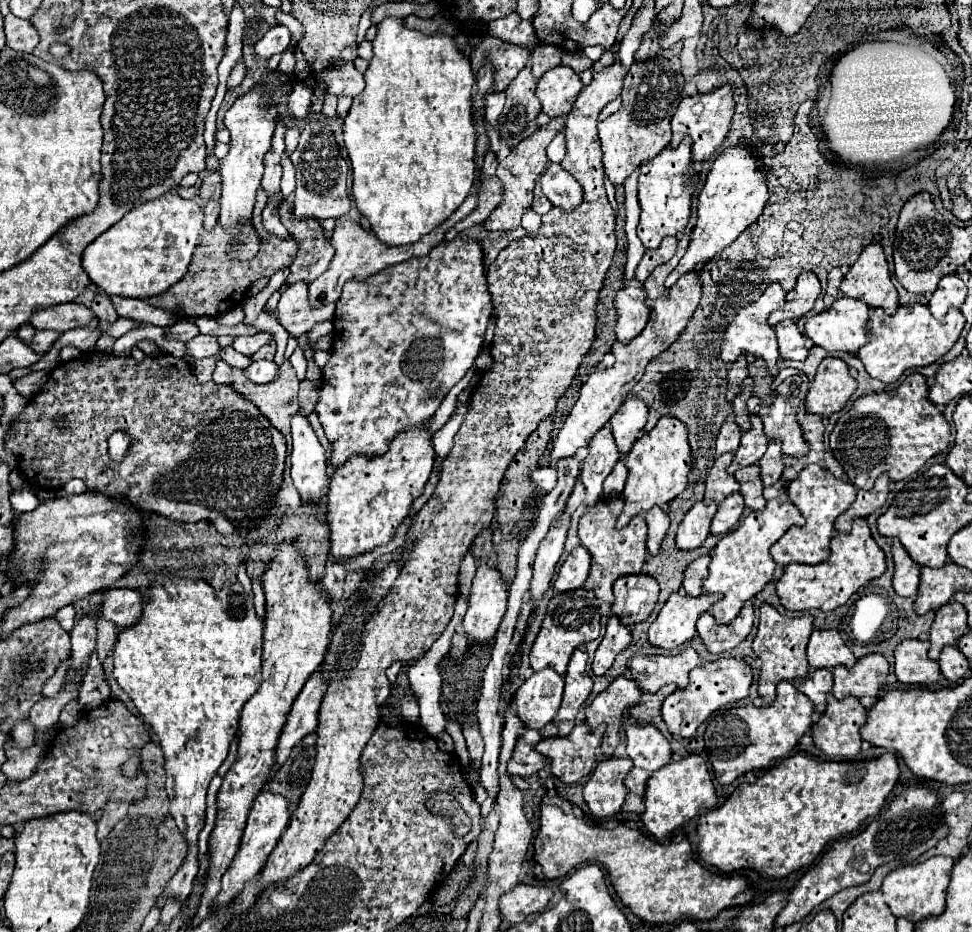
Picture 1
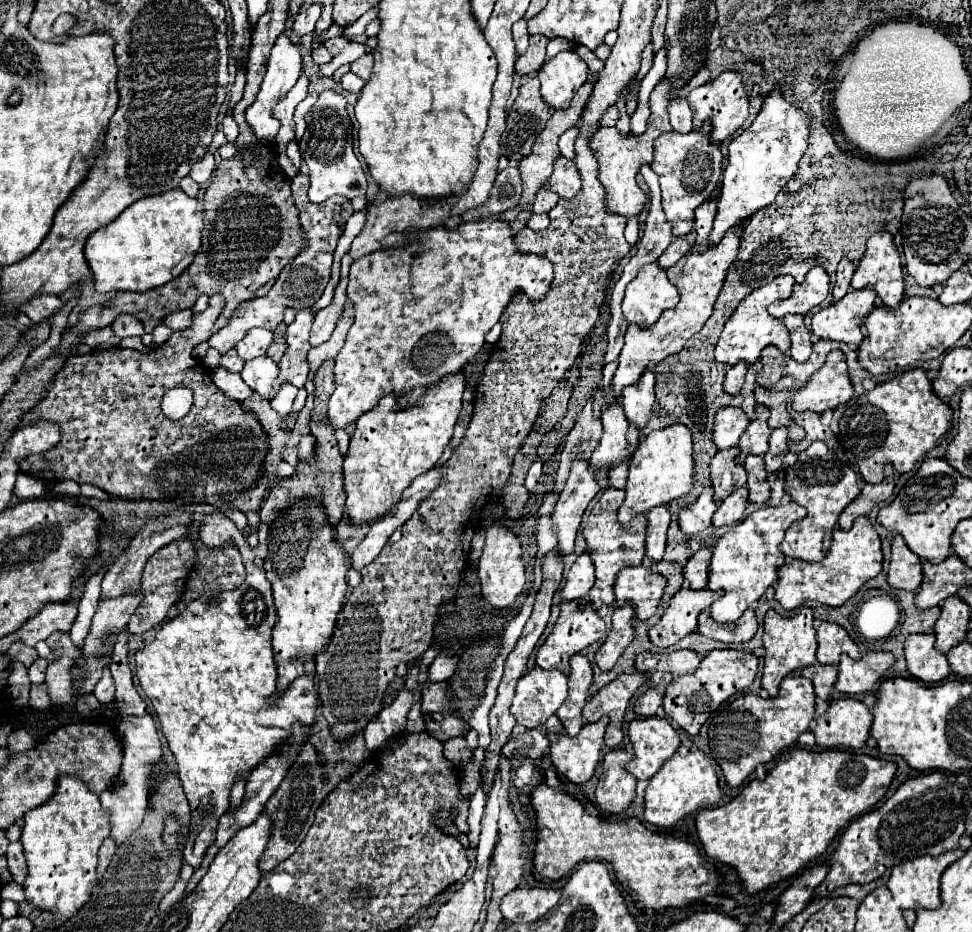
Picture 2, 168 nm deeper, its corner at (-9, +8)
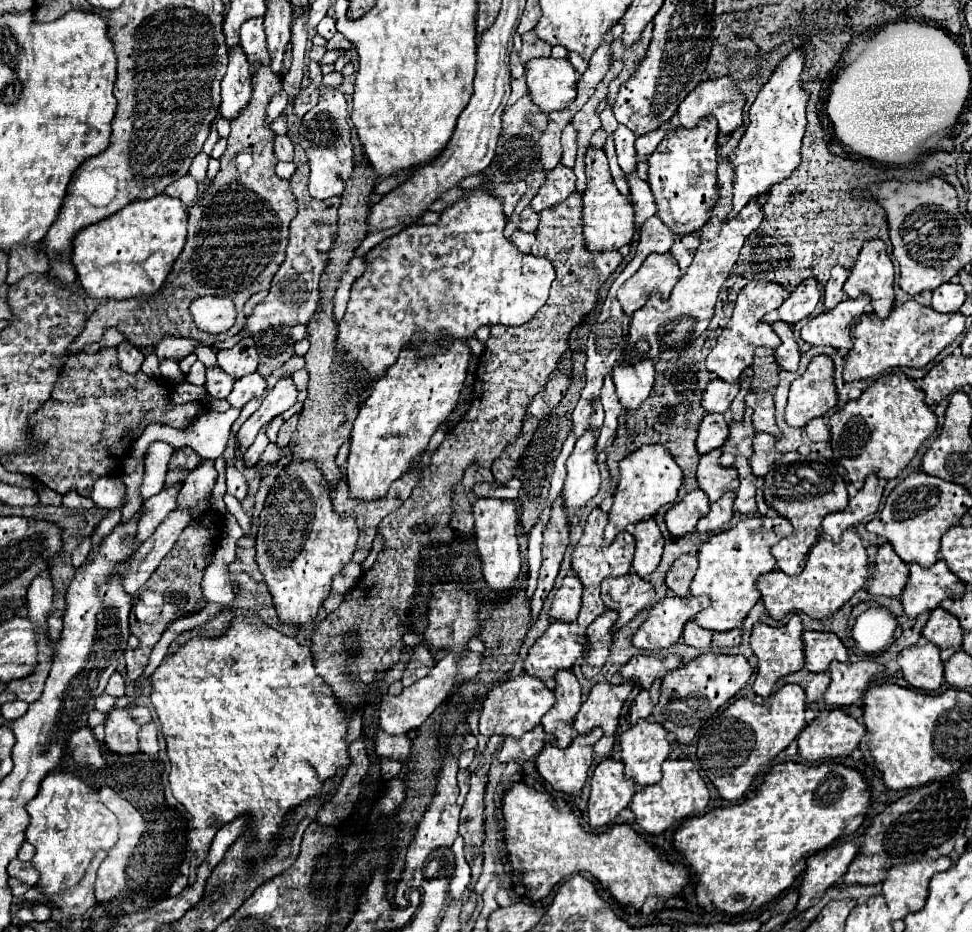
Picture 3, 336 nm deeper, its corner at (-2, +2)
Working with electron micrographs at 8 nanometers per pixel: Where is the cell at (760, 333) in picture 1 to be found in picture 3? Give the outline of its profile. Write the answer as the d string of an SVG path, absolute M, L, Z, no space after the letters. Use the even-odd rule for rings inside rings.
M753 280L749 282L737 296L733 316L729 324L723 328L717 346L709 352L707 356L707 370L717 374L725 382L737 382L739 374L751 366L751 358L755 348L767 346L767 348L777 348L779 336L773 332L773 328L767 322L761 322L761 316L769 310L775 310L783 304L785 300L785 288L777 282L767 282L767 280Z

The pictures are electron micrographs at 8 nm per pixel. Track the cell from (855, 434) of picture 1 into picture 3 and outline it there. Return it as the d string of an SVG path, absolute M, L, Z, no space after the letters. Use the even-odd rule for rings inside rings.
M891 372L875 380L857 400L847 402L829 418L831 448L835 460L847 470L849 482L859 490L867 474L879 474L883 480L897 478L923 440L937 430L937 416L927 408L923 392L903 372Z

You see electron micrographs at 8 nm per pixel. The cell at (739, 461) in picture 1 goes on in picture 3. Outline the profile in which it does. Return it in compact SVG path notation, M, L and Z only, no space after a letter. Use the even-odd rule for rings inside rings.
M745 408L743 420L741 422L731 422L729 438L721 446L721 450L723 450L723 454L719 458L721 466L731 466L735 456L749 458L753 454L753 446L751 446L753 436L755 436L755 430L751 426L751 410Z

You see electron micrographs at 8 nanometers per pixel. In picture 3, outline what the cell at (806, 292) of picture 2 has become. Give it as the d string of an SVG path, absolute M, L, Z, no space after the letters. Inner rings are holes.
M807 278L789 294L789 298L777 310L765 314L765 322L773 324L775 320L783 320L787 324L797 324L815 310L819 298L821 294L817 290L817 280Z

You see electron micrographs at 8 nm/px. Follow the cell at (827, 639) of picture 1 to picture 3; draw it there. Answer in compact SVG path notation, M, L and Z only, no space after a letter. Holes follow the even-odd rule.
M803 632L803 652L805 652L805 668L809 672L829 670L831 660L839 662L849 660L847 648L831 632Z

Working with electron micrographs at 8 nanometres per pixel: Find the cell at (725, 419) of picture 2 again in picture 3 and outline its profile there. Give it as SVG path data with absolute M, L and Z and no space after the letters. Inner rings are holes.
M707 414L703 422L699 424L699 434L697 434L697 452L705 454L715 448L721 448L723 442L727 440L729 434L729 424L725 422L723 414Z

